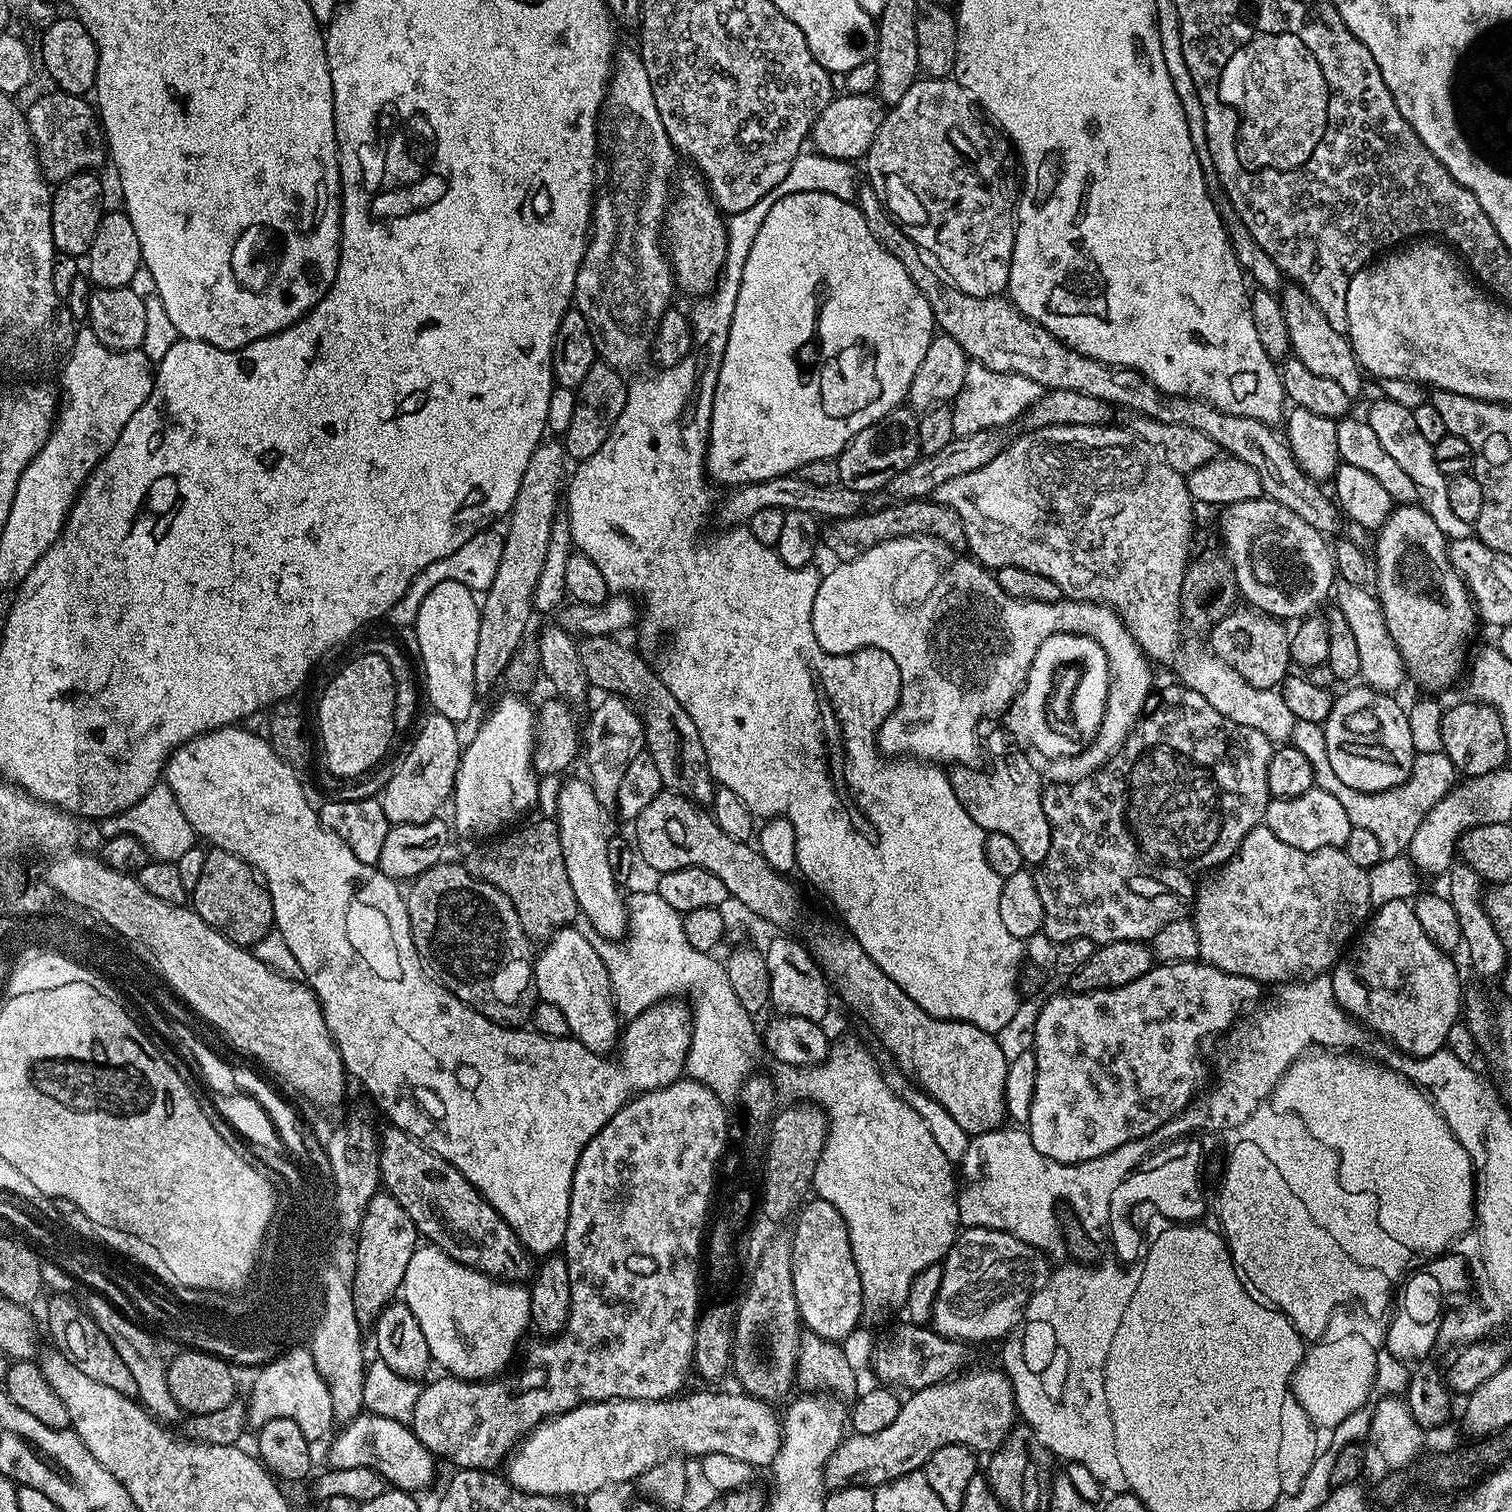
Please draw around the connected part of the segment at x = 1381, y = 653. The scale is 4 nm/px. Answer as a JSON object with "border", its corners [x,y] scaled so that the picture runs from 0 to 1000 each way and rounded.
{"border":[[[887,383],[883,387],[882,397],[884,394],[883,401],[888,406],[888,409],[890,409],[890,414],[893,414],[896,425],[898,427],[899,449],[910,458],[923,459],[925,455],[930,452],[930,445],[927,434],[925,433],[922,423],[919,422],[919,417],[917,417],[917,409],[913,405],[911,395],[905,390],[905,392],[903,390],[899,389],[892,384],[894,383]]]}

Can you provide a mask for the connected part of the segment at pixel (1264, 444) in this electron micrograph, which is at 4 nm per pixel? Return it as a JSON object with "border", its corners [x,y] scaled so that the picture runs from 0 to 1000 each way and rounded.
{"border":[[[576,123],[569,124],[567,127],[567,137],[573,144],[573,149],[575,149],[575,155],[578,155],[578,157],[581,157],[581,160],[583,160],[583,163],[586,163],[586,165],[589,165],[589,168],[591,168],[591,171],[594,171],[594,173],[597,173],[597,176],[599,176],[599,181],[602,181],[602,187],[604,187],[604,189],[607,189],[607,192],[610,192],[610,197],[612,197],[612,200],[615,200],[615,205],[617,210],[619,211],[620,218],[624,222],[631,224],[640,235],[641,239],[649,240],[649,242],[654,243],[655,245],[678,248],[679,250],[687,253],[688,257],[690,258],[699,257],[700,258],[710,258],[713,261],[721,261],[721,263],[730,265],[734,269],[741,267],[742,269],[747,270],[749,274],[759,275],[760,278],[765,278],[769,280],[787,282],[790,284],[795,284],[795,287],[798,287],[798,290],[800,290],[802,294],[808,300],[824,306],[824,308],[827,308],[831,312],[832,316],[835,316],[835,324],[838,330],[851,335],[851,337],[856,337],[856,340],[858,340],[862,344],[866,345],[866,348],[869,348],[869,351],[876,353],[876,355],[881,356],[884,354],[883,352],[886,351],[886,344],[888,345],[886,335],[879,329],[878,331],[873,326],[872,323],[874,322],[871,318],[865,315],[858,308],[856,300],[852,296],[851,290],[847,286],[846,288],[842,281],[835,279],[832,276],[811,274],[808,271],[802,270],[797,265],[790,265],[786,262],[774,262],[767,257],[763,256],[756,247],[751,246],[749,243],[729,241],[718,234],[713,234],[713,231],[710,231],[700,224],[697,224],[697,221],[694,221],[694,218],[692,218],[687,213],[677,209],[669,202],[669,198],[663,195],[644,197],[642,194],[634,192],[632,188],[629,187],[627,183],[624,182],[621,173],[610,163],[607,163],[607,160],[604,160],[604,157],[602,157],[598,154],[597,150],[587,140],[583,128],[580,125]]]}

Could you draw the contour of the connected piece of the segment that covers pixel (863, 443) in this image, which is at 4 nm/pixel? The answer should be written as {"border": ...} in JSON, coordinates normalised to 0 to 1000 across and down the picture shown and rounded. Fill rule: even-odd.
{"border":[[[596,269],[589,274],[581,276],[570,284],[556,298],[552,306],[554,308],[556,320],[569,327],[587,323],[591,313],[597,313],[599,308],[608,304],[610,300],[607,292],[608,275],[603,269]]]}

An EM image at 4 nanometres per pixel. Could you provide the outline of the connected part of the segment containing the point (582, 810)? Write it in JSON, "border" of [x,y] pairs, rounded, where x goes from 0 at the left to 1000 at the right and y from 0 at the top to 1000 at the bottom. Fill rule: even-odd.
{"border":[[[388,515],[372,517],[366,542],[370,552],[372,567],[374,570],[374,581],[377,581],[382,601],[390,608],[393,616],[400,622],[408,622],[415,616],[415,603],[411,591],[410,593],[411,585],[406,575],[403,575],[403,550],[399,546],[399,540],[401,535],[396,530]]]}

